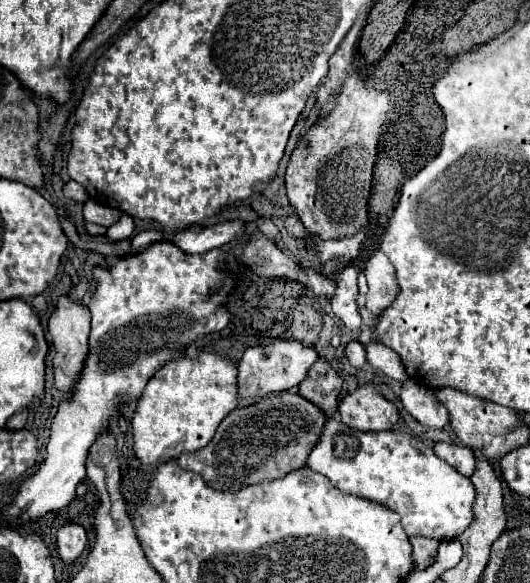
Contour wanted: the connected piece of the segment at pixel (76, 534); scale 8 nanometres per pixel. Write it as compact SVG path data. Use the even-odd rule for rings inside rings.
M66 524L56 532L58 554L64 562L74 562L86 548L86 530L80 524Z

